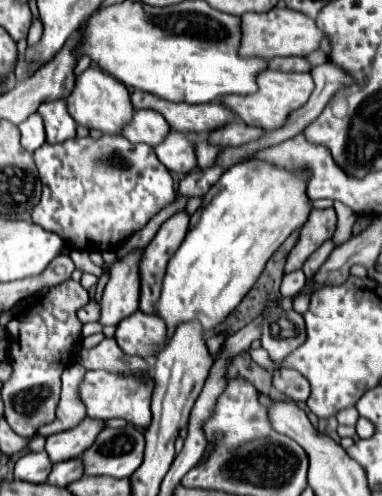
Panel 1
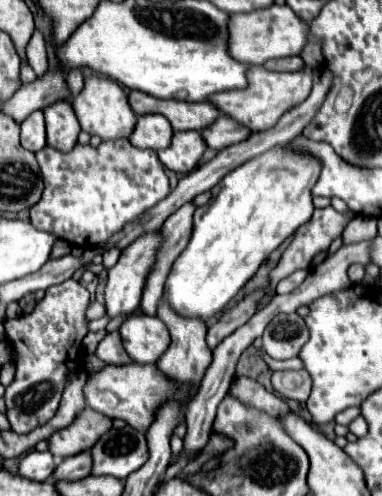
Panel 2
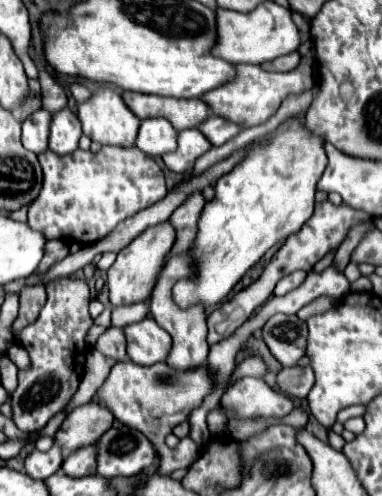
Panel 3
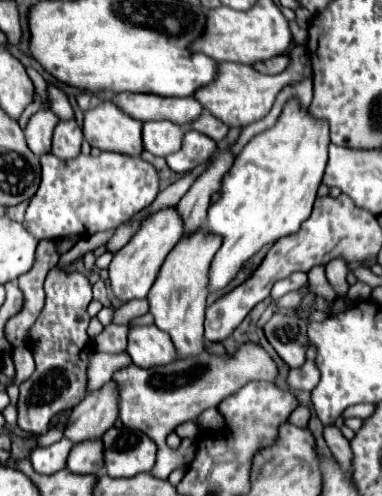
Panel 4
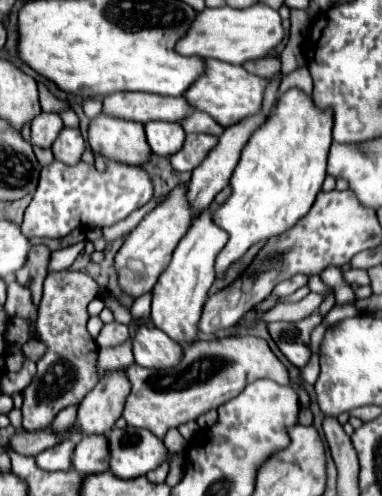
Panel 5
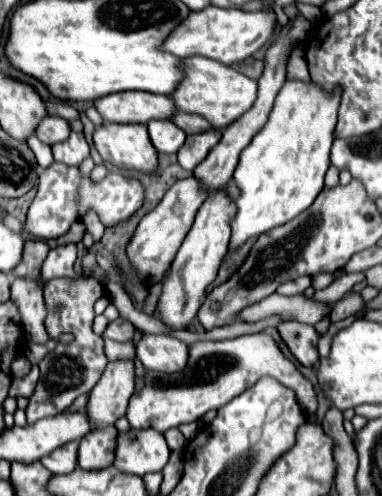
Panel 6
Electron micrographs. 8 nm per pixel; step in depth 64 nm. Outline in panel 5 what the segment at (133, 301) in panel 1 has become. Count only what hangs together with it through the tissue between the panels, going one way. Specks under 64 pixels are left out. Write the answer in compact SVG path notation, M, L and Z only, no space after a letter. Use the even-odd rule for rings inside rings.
M178 184L168 198L158 204L152 212L148 212L142 222L126 236L124 246L116 254L116 270L118 270L118 282L124 292L132 296L142 296L150 292L160 278L160 272L164 272L164 266L168 260L172 260L172 248L180 242L180 236L188 232L192 224L192 208L188 208L188 184Z

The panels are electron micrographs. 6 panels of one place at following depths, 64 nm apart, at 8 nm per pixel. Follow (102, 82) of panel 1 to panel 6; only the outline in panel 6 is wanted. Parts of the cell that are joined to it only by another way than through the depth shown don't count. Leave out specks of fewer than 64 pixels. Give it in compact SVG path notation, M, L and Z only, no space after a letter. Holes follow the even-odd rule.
M110 124L98 126L94 146L110 166L124 172L154 174L158 170L158 152L152 148L144 124Z

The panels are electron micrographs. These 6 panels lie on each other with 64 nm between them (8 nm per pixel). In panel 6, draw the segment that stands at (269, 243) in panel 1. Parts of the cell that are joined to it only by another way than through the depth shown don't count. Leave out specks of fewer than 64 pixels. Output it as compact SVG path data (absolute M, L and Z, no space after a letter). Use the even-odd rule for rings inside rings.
M312 80L284 82L270 112L270 120L242 150L234 172L234 180L238 188L242 188L242 194L236 200L238 214L232 222L230 248L290 222L316 200L324 188L324 174L330 166L338 104L340 88L328 92Z

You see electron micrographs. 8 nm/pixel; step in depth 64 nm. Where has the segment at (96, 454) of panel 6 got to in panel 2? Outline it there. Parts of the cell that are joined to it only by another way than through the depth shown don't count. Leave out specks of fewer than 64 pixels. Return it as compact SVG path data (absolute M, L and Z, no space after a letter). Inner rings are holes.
M80 452L68 460L62 460L52 474L54 480L80 480L92 472L92 456L88 452Z

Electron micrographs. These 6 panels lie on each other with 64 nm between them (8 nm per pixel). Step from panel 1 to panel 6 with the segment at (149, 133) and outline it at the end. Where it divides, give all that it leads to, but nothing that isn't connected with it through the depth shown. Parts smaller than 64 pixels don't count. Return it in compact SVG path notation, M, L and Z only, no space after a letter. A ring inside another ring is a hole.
M152 120L146 124L152 144L160 154L174 154L184 144L186 134L178 126L174 126L170 120Z

